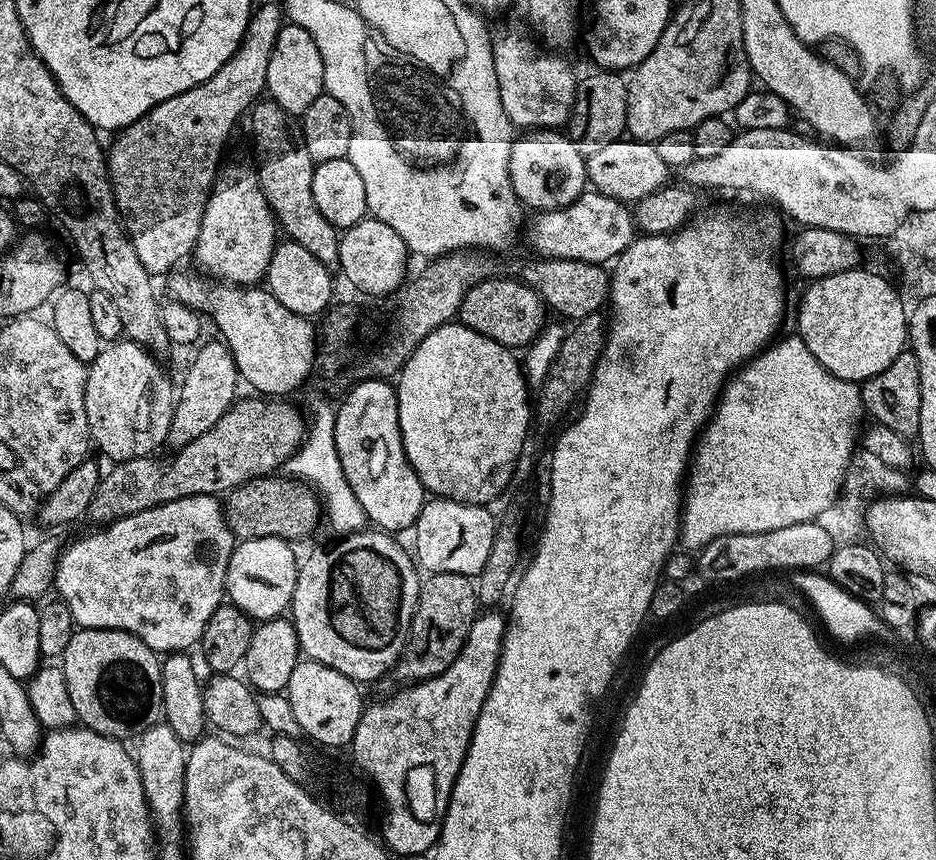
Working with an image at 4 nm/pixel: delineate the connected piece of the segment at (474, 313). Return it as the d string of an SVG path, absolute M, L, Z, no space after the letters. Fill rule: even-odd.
M493 278L474 285L466 293L462 298L458 320L470 330L478 330L502 346L520 350L537 335L538 330L545 327L544 312L546 305L531 286L509 278Z

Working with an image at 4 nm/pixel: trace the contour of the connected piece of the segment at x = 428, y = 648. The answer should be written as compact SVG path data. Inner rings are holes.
M445 572L425 575L408 627L408 641L405 642L402 654L396 659L391 670L391 679L415 682L442 674L442 670L446 670L446 666L450 666L454 658L458 658L477 615L476 584L469 577Z

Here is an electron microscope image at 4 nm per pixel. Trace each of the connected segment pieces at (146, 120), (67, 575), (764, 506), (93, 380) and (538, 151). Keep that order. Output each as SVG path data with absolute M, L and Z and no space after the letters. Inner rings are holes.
M279 3L264 4L261 8L259 5L248 20L243 42L224 63L222 70L218 70L218 74L206 78L206 82L174 98L166 98L166 102L158 102L158 106L151 108L145 116L123 128L115 137L117 140L113 142L112 149L107 149L108 175L112 181L116 208L120 211L124 230L142 266L146 266L146 270L153 277L160 278L160 275L163 277L171 273L177 266L183 265L180 263L187 256L189 259L195 253L202 214L206 210L212 185L216 182L224 143L227 142L232 127L239 122L240 115L243 112L245 115L265 95L268 87L266 69L270 66L270 54L274 51L274 42L285 20L285 13Z
M187 496L159 504L150 510L142 510L138 514L130 514L121 520L113 520L97 528L100 528L97 532L88 532L85 536L78 537L69 548L67 545L56 562L54 592L60 595L57 597L70 610L75 627L77 629L122 629L124 632L134 634L158 654L187 651L191 649L190 646L195 647L205 632L206 622L210 622L210 614L214 614L214 610L218 610L218 606L226 600L224 582L228 563L232 557L234 537L224 517L221 501L214 496Z
M791 335L785 340L777 339L760 355L753 356L725 383L720 393L720 399L714 405L714 411L706 425L706 430L700 433L694 445L694 451L690 457L690 475L686 480L686 495L682 500L678 537L679 543L685 549L701 550L712 539L716 539L720 535L758 534L760 531L777 530L795 523L815 521L824 510L835 504L841 494L844 476L857 451L858 433L862 428L862 423L860 424L860 416L862 417L860 384L830 374L830 370L826 370L822 366L822 362L818 362L818 358L814 358L814 354L810 354L806 342L802 342L800 335Z
M121 338L115 342L109 343L107 346L101 347L98 358L94 358L94 362L87 365L88 377L86 378L86 390L84 391L84 401L86 402L86 422L88 423L88 434L93 445L100 447L100 452L104 456L109 456L109 461L119 462L121 460L133 460L139 456L152 456L155 448L159 444L163 445L168 438L170 430L170 422L172 421L172 405L174 403L174 380L164 373L164 368L159 364L157 357L148 349L143 348L141 344L135 344L133 340Z
M536 130L513 139L510 150L510 182L521 205L537 213L553 212L574 203L588 184L586 157L576 149L573 140L556 130Z

